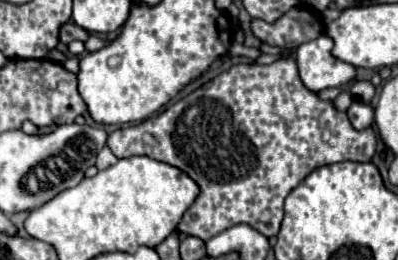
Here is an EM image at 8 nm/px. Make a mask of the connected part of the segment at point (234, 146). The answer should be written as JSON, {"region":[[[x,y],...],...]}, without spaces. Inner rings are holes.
{"region":[[[285,55],[269,65],[233,65],[229,71],[217,75],[203,87],[169,105],[157,117],[153,115],[139,125],[113,131],[107,137],[107,147],[117,159],[147,155],[181,169],[193,181],[197,181],[201,193],[185,211],[177,231],[207,241],[239,223],[247,223],[265,237],[275,237],[283,219],[283,203],[291,189],[295,189],[317,167],[343,161],[371,161],[375,155],[377,137],[371,129],[355,131],[347,119],[347,113],[337,111],[333,101],[323,101],[317,93],[309,91],[299,79],[295,59]]]}

